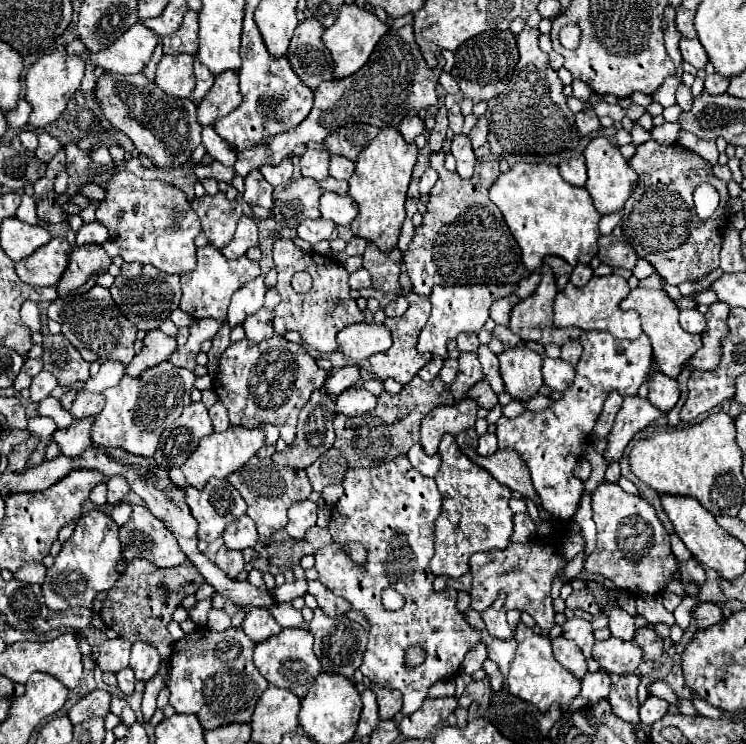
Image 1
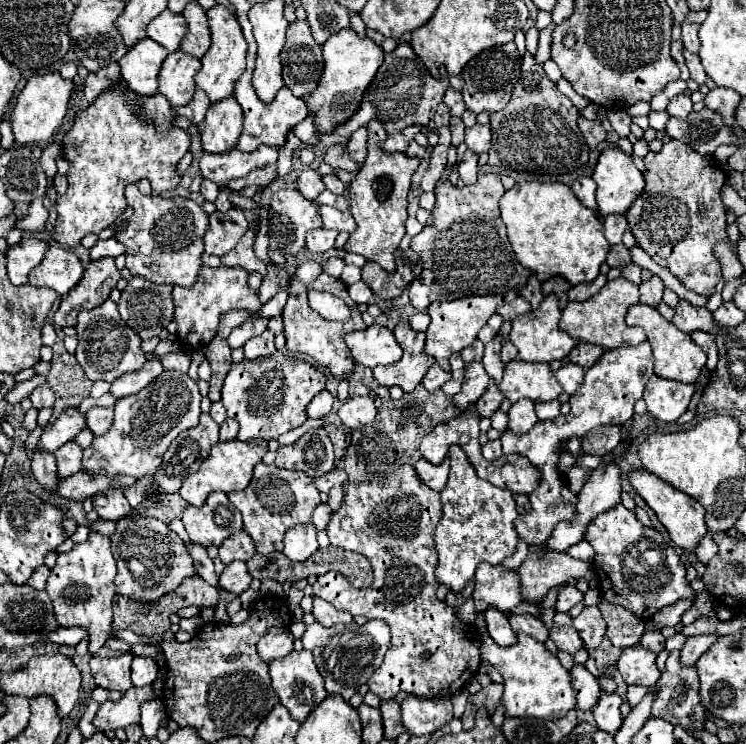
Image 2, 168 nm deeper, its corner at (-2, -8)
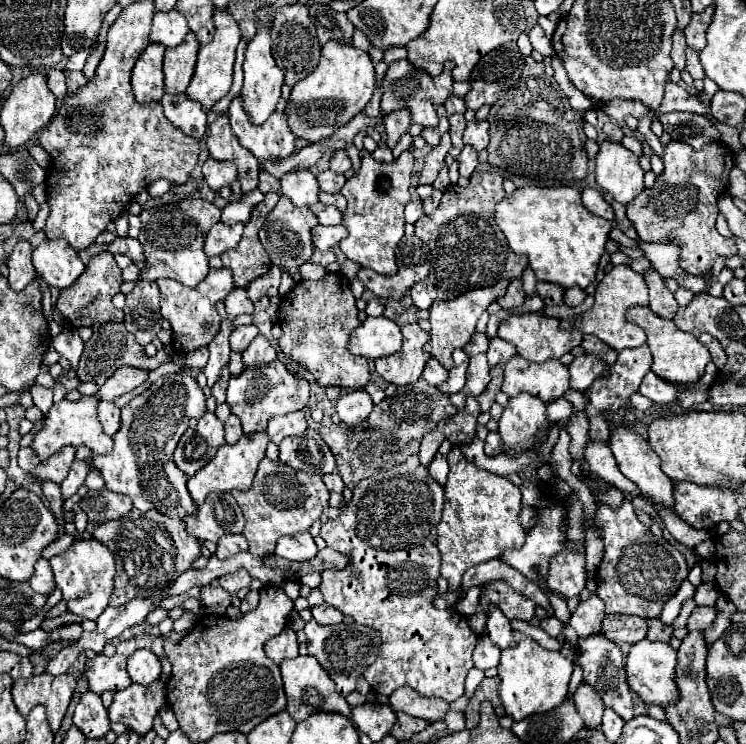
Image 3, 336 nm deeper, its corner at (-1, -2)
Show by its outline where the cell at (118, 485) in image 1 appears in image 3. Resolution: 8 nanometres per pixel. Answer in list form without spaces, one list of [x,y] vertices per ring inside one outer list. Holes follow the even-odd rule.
[[[104,487],[100,491],[88,491],[80,499],[80,509],[88,515],[90,523],[106,523],[128,515],[132,509],[132,501],[126,495],[108,491]]]

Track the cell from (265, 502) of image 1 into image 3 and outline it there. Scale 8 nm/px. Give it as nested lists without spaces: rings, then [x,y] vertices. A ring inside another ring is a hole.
[[[270,459],[260,461],[254,485],[248,491],[232,491],[232,495],[236,497],[246,517],[242,535],[250,543],[250,553],[258,557],[272,555],[278,537],[308,531],[312,523],[320,519],[322,509],[328,505],[330,497],[320,475],[300,473],[280,461],[270,461]]]

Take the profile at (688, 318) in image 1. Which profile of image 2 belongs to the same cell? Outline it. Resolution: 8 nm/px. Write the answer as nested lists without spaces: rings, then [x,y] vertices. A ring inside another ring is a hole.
[[[693,331],[691,333],[693,343],[697,343],[705,353],[707,353],[707,367],[713,371],[717,365],[717,345],[715,345],[715,335],[707,331]]]

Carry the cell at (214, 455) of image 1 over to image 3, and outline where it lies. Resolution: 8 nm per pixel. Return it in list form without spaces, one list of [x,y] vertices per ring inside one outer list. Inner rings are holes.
[[[258,431],[252,435],[244,435],[236,445],[222,445],[212,461],[208,461],[200,471],[196,471],[188,481],[188,491],[196,505],[202,505],[208,493],[228,493],[234,489],[248,491],[252,487],[252,479],[256,475],[258,463],[264,459],[264,451],[268,447],[266,431]]]

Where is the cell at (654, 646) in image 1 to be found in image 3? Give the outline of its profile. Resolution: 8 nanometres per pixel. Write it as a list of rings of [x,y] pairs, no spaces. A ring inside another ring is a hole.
[[[648,619],[648,635],[650,641],[670,641],[672,625],[664,625],[660,619]]]

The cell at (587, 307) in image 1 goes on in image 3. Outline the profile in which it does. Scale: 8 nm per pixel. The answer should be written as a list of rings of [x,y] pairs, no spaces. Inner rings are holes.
[[[616,265],[596,285],[594,307],[588,309],[586,313],[574,317],[574,319],[568,319],[568,321],[562,319],[562,325],[572,323],[574,329],[580,329],[582,333],[596,335],[598,339],[602,339],[606,345],[610,345],[616,351],[622,351],[622,349],[628,349],[628,347],[638,347],[638,345],[646,343],[646,333],[644,333],[642,327],[628,323],[626,317],[624,317],[626,309],[634,307],[634,305],[648,307],[648,287],[646,287],[646,281],[644,281],[644,277],[640,273],[632,271],[628,265]]]

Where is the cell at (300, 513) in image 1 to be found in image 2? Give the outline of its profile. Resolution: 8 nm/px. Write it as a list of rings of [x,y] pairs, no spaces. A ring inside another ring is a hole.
[[[313,523],[295,525],[293,529],[289,529],[289,533],[285,533],[285,541],[283,543],[285,543],[283,553],[291,561],[305,561],[311,553],[315,553],[319,549],[317,529],[315,529]]]

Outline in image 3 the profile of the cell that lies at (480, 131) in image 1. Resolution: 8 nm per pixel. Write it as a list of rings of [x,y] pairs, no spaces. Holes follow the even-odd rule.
[[[470,121],[466,123],[466,129],[464,129],[464,143],[474,147],[476,151],[482,151],[488,147],[488,121]]]

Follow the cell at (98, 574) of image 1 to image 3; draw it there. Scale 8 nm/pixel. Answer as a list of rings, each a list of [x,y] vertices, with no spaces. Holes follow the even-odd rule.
[[[96,539],[74,541],[64,555],[52,557],[50,565],[56,575],[56,587],[62,591],[64,601],[68,603],[68,611],[84,619],[98,619],[108,607],[116,575],[116,562],[108,547]]]

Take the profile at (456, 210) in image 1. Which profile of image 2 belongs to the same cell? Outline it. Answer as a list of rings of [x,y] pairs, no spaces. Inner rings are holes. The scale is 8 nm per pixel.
[[[481,173],[473,187],[457,187],[449,179],[437,181],[433,223],[411,241],[411,249],[423,261],[421,277],[409,285],[413,307],[425,309],[433,301],[453,301],[467,295],[521,291],[527,285],[531,271],[515,259],[499,217],[499,197],[503,193],[505,187],[495,173]]]

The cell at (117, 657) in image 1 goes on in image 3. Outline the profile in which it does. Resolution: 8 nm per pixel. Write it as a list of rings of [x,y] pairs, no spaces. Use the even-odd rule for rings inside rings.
[[[96,655],[92,661],[86,663],[84,671],[88,679],[88,689],[92,693],[102,695],[104,691],[120,691],[126,689],[132,681],[126,671],[126,657],[124,655]]]

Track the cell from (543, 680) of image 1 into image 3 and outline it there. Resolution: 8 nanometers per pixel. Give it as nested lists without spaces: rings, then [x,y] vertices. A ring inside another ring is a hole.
[[[520,637],[514,647],[502,651],[502,659],[498,663],[498,677],[500,677],[500,699],[506,707],[506,713],[520,721],[528,715],[550,711],[558,707],[568,695],[568,681],[572,675],[574,663],[566,659],[560,651],[548,651],[540,647],[532,637]]]

